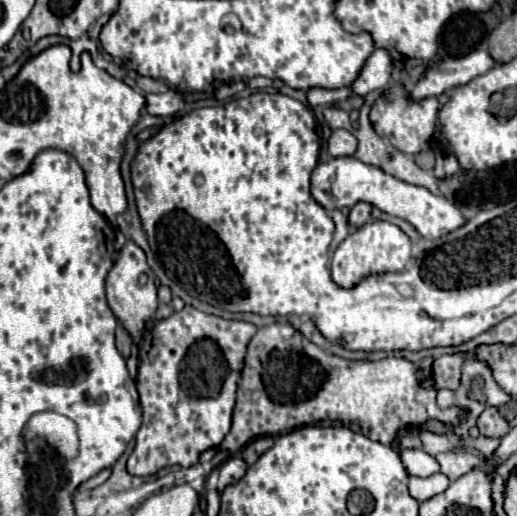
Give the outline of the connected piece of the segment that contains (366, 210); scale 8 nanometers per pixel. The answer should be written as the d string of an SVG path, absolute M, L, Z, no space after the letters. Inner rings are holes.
M358 202L350 208L350 214L348 214L348 222L350 226L360 226L364 222L370 220L370 212L372 212L372 206L368 202Z

